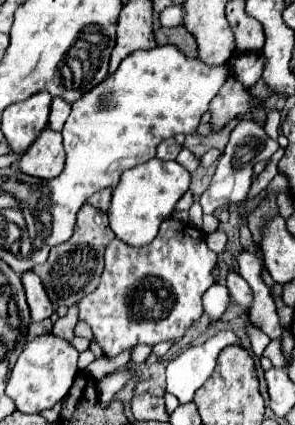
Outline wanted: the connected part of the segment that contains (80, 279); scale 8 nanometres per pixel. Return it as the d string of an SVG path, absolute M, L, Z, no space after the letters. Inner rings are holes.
M85 203L77 213L77 223L71 239L53 247L43 265L33 267L33 271L41 277L41 283L53 305L71 307L73 303L79 303L85 295L95 291L103 273L103 251L111 239L115 239L115 235L109 227L107 213L97 211L89 203Z

